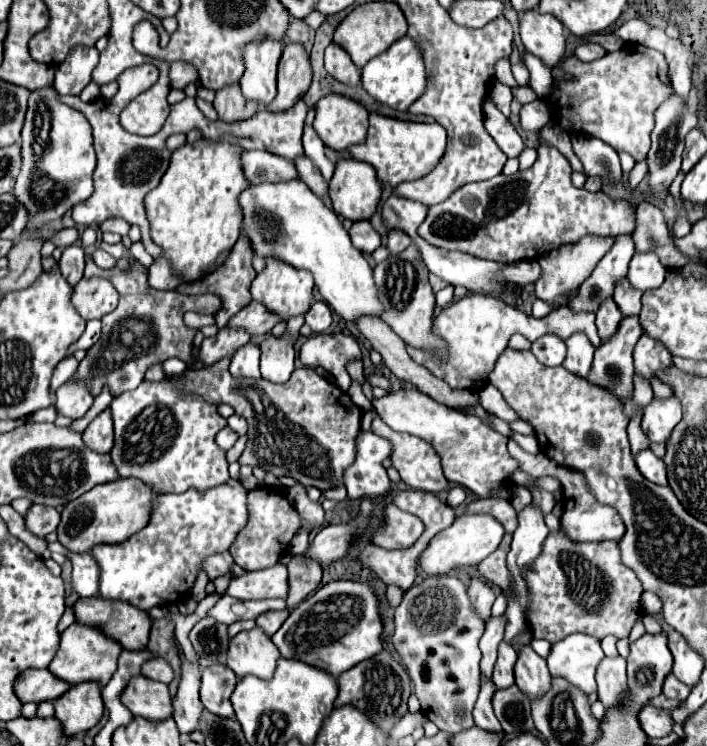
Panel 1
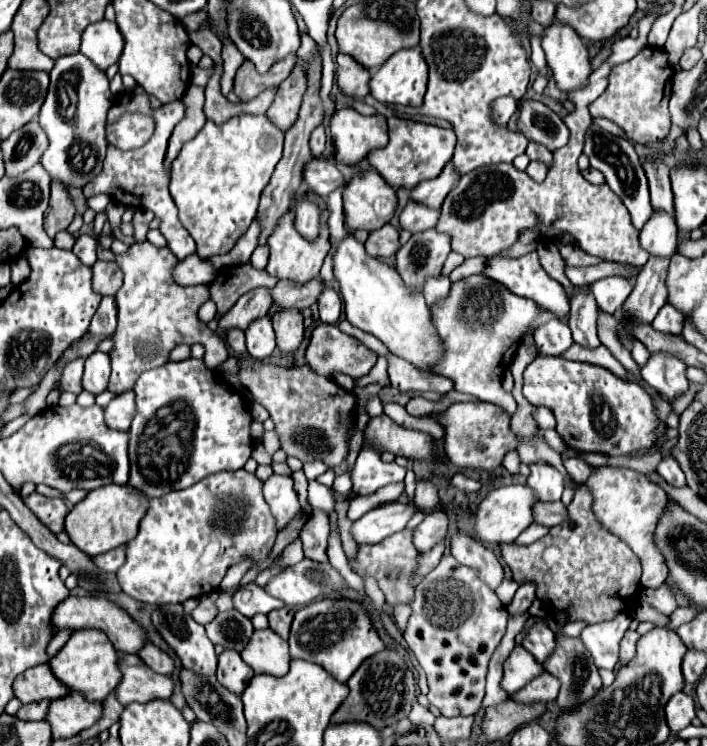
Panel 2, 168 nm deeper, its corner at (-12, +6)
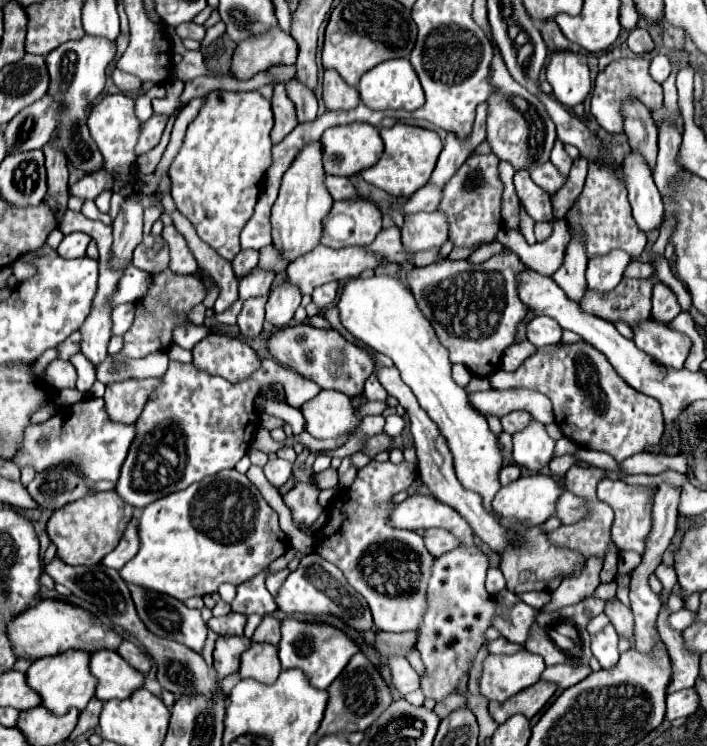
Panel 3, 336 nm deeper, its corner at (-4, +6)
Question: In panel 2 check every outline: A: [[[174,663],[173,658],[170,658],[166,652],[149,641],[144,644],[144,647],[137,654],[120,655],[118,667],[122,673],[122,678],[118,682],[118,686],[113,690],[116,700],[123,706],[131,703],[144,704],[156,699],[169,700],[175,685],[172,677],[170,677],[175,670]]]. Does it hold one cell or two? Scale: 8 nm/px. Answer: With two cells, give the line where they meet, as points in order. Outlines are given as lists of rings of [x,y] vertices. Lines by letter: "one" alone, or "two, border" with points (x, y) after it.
A: two, border (136, 656), (158, 673), (169, 675)

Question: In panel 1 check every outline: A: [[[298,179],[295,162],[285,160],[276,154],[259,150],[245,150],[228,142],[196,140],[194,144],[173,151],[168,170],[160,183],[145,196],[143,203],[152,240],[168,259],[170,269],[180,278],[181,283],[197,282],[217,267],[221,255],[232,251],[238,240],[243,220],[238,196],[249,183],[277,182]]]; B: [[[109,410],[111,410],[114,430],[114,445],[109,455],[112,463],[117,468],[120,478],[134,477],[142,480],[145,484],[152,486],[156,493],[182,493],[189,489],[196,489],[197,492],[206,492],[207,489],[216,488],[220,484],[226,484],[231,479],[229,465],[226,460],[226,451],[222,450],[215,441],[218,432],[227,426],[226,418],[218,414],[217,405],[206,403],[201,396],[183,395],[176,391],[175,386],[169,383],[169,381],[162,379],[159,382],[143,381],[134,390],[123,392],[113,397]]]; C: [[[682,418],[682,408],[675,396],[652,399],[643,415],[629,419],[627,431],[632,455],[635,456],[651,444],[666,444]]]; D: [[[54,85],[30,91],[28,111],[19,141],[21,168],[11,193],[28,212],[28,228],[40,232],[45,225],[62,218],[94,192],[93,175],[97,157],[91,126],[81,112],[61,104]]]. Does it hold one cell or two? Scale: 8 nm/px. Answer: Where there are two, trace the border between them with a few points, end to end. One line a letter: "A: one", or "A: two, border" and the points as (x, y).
A: two, border (242, 150), (239, 154), (239, 161), (243, 175), (249, 182)
B: one
C: two, border (641, 415), (641, 430), (650, 444)
D: one

